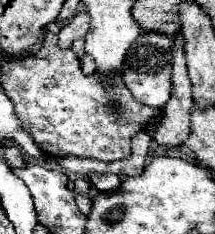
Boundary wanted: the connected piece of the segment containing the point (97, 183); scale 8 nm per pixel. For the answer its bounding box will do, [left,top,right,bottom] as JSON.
[85,174,121,192]

